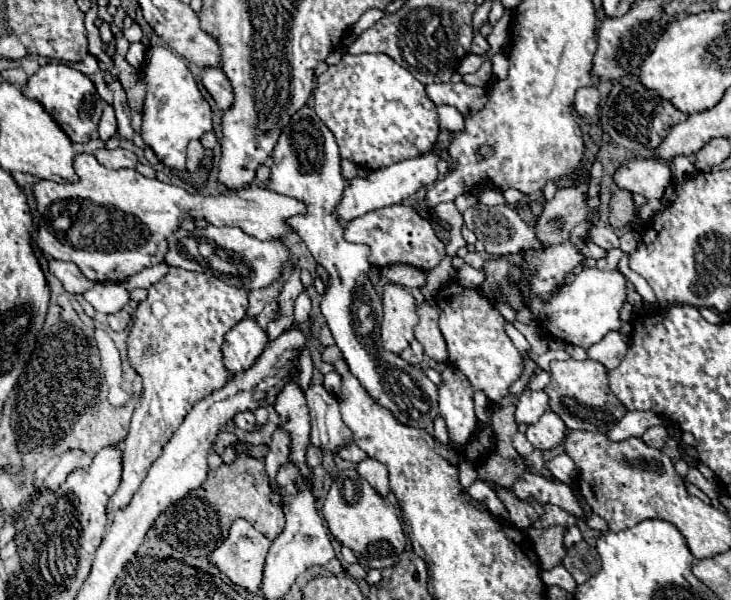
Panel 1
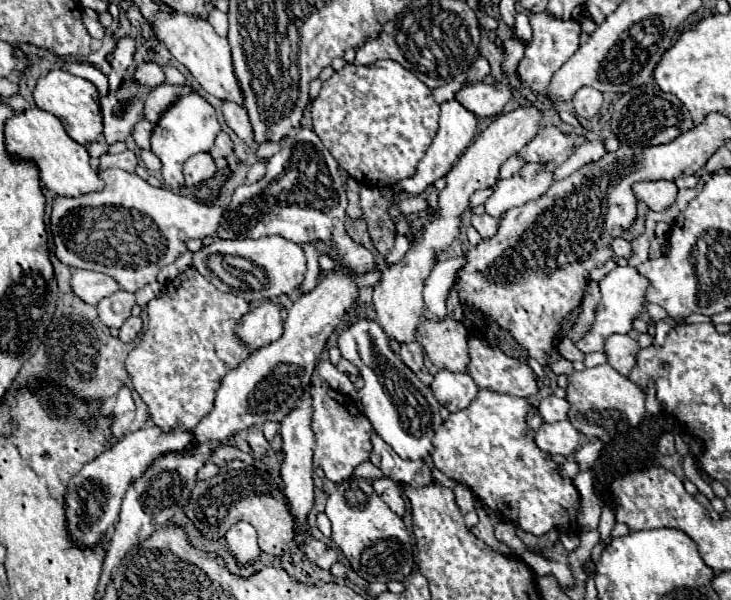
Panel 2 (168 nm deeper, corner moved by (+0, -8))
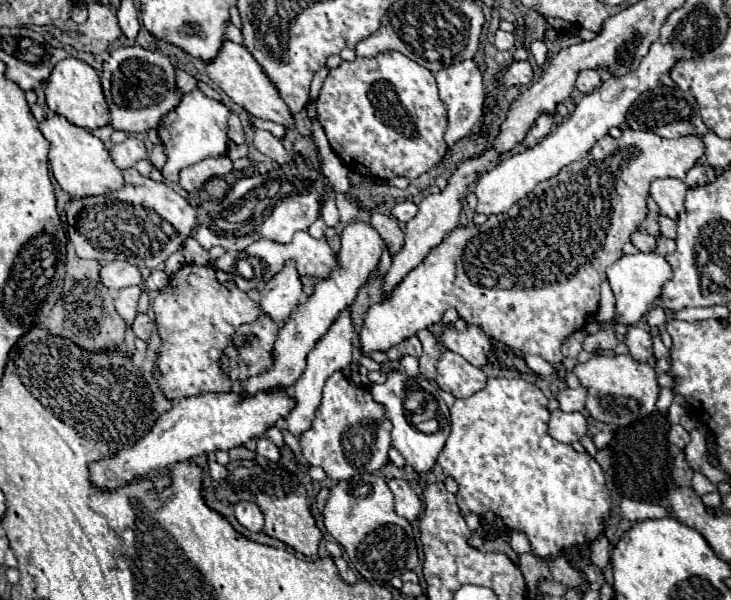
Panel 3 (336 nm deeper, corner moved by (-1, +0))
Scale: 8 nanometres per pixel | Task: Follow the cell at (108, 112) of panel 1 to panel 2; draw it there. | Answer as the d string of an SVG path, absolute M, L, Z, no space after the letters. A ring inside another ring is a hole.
M127 77L117 91L107 95L109 107L101 107L101 113L105 123L103 135L109 145L125 141L133 133L135 125L143 121L143 109L149 91L149 85L141 85L137 79Z

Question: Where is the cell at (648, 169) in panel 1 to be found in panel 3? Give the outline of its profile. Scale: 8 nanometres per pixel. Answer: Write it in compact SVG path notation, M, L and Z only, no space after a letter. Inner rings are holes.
M654 179L650 183L650 197L658 203L660 213L676 219L684 211L684 195L688 187L680 179Z

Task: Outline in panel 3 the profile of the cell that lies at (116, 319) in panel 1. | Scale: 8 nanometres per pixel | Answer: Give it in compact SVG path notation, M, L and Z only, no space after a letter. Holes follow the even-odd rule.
M138 313L136 319L134 319L134 323L132 323L132 329L134 329L136 337L140 337L140 339L146 341L150 337L152 329L154 329L154 323L150 321L150 317L146 313Z

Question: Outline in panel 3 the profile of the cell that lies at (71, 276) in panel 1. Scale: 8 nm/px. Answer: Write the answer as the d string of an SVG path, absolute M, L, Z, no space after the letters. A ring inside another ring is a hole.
M124 261L106 263L100 267L100 283L104 283L104 287L108 287L112 291L118 291L128 285L140 285L142 271L136 265L130 265Z

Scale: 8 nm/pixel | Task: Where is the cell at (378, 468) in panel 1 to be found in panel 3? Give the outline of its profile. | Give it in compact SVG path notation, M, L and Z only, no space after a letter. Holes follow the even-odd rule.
M390 479L388 487L394 495L396 513L408 521L414 521L422 511L422 503L420 503L418 495L414 493L414 489L404 479Z

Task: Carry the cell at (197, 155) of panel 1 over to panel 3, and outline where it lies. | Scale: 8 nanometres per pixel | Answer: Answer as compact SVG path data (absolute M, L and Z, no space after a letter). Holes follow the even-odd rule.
M218 155L218 157L208 157L196 165L186 167L184 171L180 171L180 185L186 191L196 191L200 189L210 177L216 175L226 175L228 171L232 171L232 161L228 155Z

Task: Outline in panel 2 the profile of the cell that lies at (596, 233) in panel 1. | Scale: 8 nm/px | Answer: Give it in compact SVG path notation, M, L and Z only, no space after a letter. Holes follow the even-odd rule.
M617 237L617 239L611 243L611 249L613 249L615 257L625 257L625 259L629 259L629 257L633 255L631 243L629 243L627 239L621 239L621 237Z

